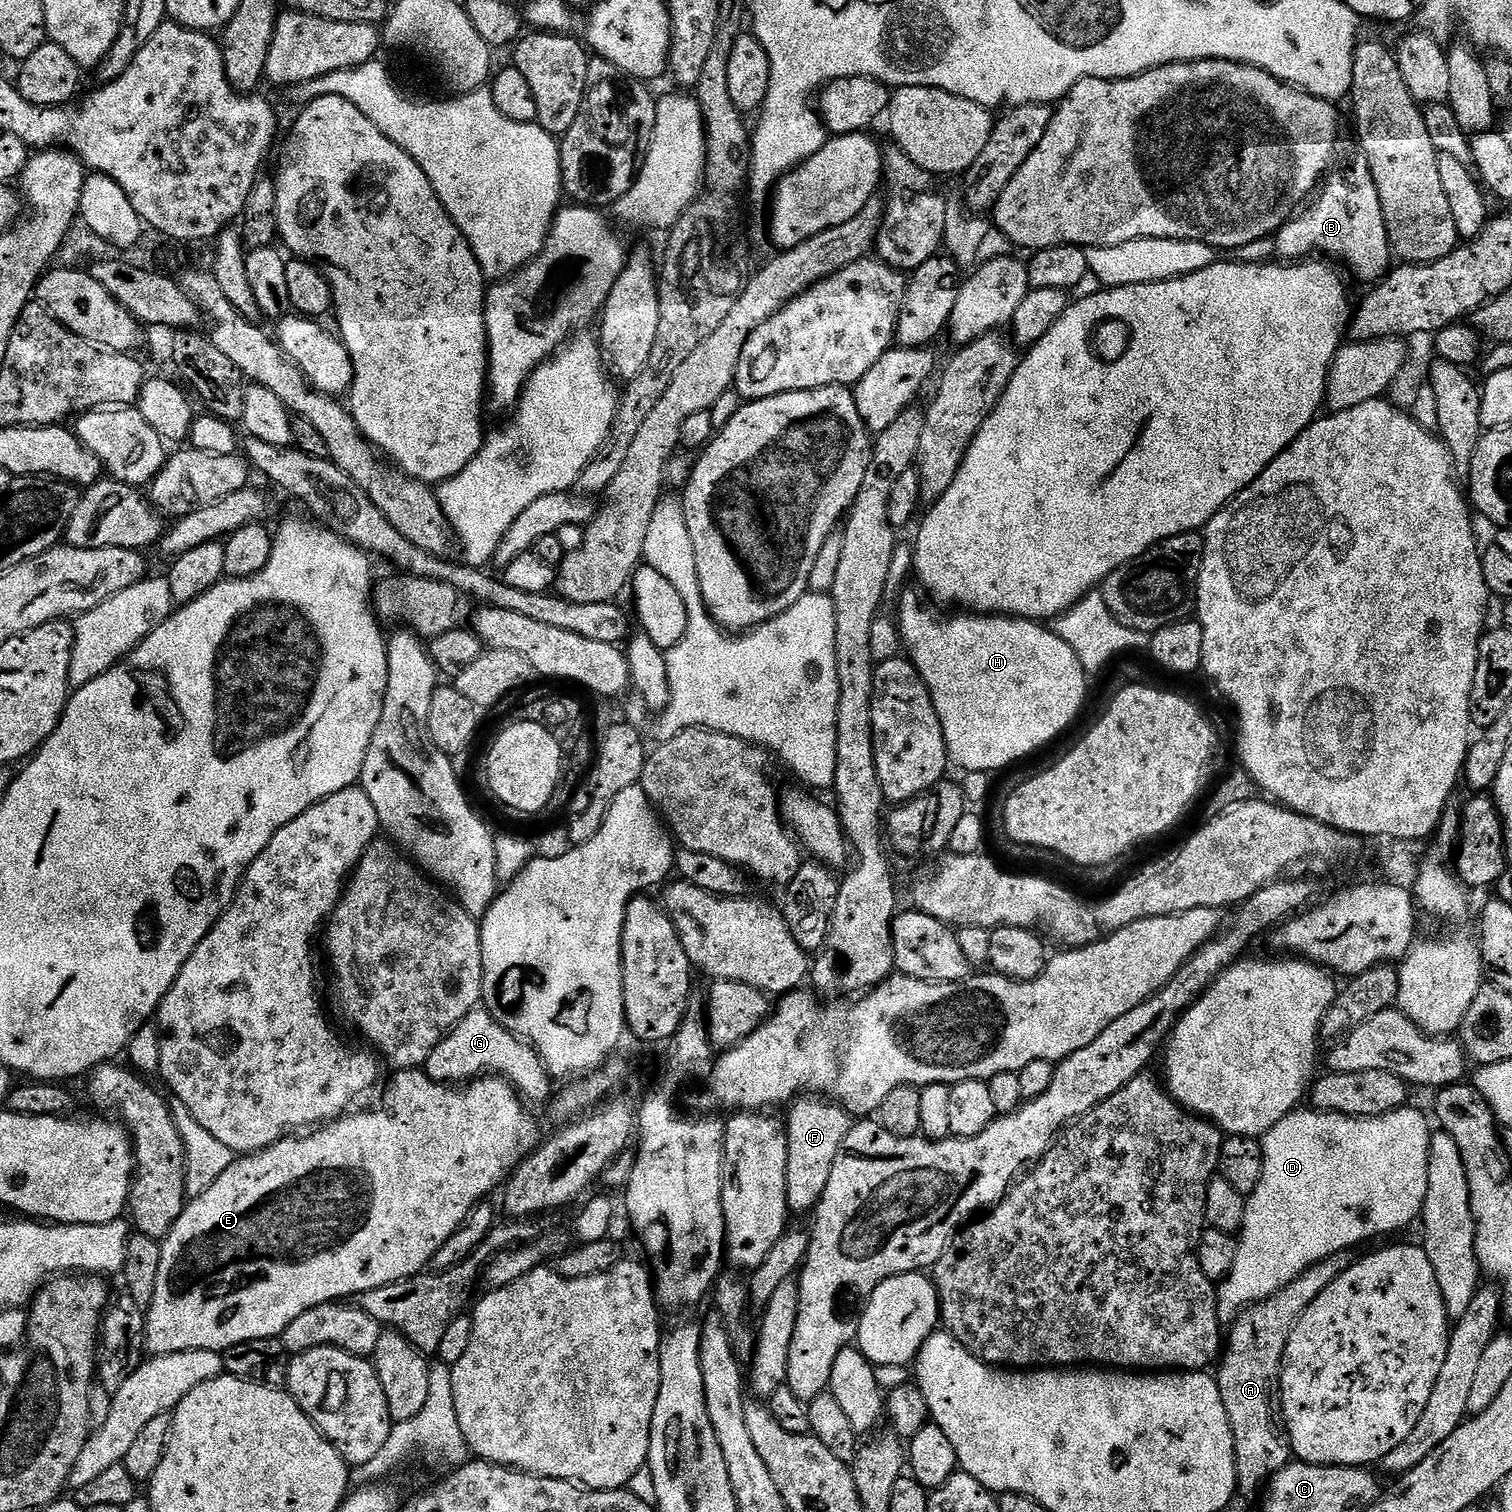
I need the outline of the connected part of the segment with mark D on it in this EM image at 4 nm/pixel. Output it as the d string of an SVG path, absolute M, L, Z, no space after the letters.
M1413 1106L1399 1108L1396 1112L1388 1112L1385 1116L1339 1116L1336 1112L1322 1112L1319 1110L1297 1110L1291 1112L1278 1126L1274 1126L1262 1138L1264 1146L1264 1165L1262 1166L1262 1182L1246 1198L1246 1218L1244 1226L1238 1233L1238 1258L1234 1262L1234 1270L1219 1285L1218 1299L1220 1301L1221 1321L1231 1322L1244 1311L1250 1304L1256 1304L1259 1300L1265 1300L1273 1296L1278 1290L1282 1290L1290 1282L1301 1276L1307 1268L1313 1268L1321 1264L1326 1258L1330 1258L1339 1252L1347 1252L1355 1249L1355 1244L1363 1240L1372 1240L1375 1236L1384 1236L1387 1232L1396 1232L1404 1228L1412 1219L1419 1217L1424 1211L1424 1199L1426 1198L1426 1182L1428 1181L1428 1151L1430 1150L1430 1138L1432 1132L1428 1128L1428 1120Z

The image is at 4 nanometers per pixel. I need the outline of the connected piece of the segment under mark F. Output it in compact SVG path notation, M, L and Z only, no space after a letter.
M816 1094L801 1095L788 1110L786 1198L793 1213L811 1213L826 1190L826 1182L830 1182L830 1170L834 1170L834 1158L838 1158L838 1150L842 1150L842 1138L850 1134L854 1117L843 1104L821 1098Z

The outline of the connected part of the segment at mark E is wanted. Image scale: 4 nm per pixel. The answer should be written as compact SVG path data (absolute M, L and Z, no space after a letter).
M400 1070L393 1076L396 1077L384 1092L384 1105L381 1108L373 1112L344 1114L307 1134L289 1134L260 1152L241 1155L233 1159L232 1165L202 1195L192 1196L185 1203L184 1213L178 1222L174 1222L160 1245L161 1262L154 1283L154 1296L146 1309L148 1321L144 1346L152 1356L196 1349L223 1353L230 1346L238 1346L238 1342L271 1336L280 1338L286 1326L298 1318L298 1314L306 1314L306 1310L314 1310L314 1306L356 1298L378 1286L386 1286L425 1271L431 1265L437 1249L459 1230L473 1209L487 1197L484 1195L496 1187L497 1191L541 1143L540 1128L535 1118L524 1109L525 1101L512 1083L499 1074L481 1074L463 1086L437 1084L423 1070Z

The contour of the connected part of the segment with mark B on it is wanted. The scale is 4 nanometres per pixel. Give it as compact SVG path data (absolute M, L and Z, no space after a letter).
M1356 158L1353 164L1337 172L1336 169L1329 171L1322 184L1315 199L1276 231L1276 256L1284 262L1300 262L1320 254L1316 252L1325 252L1329 261L1341 260L1354 275L1372 280L1368 282L1379 281L1389 271L1394 253L1386 234L1382 202L1378 202L1378 186L1374 174L1370 174L1370 166L1363 158Z

